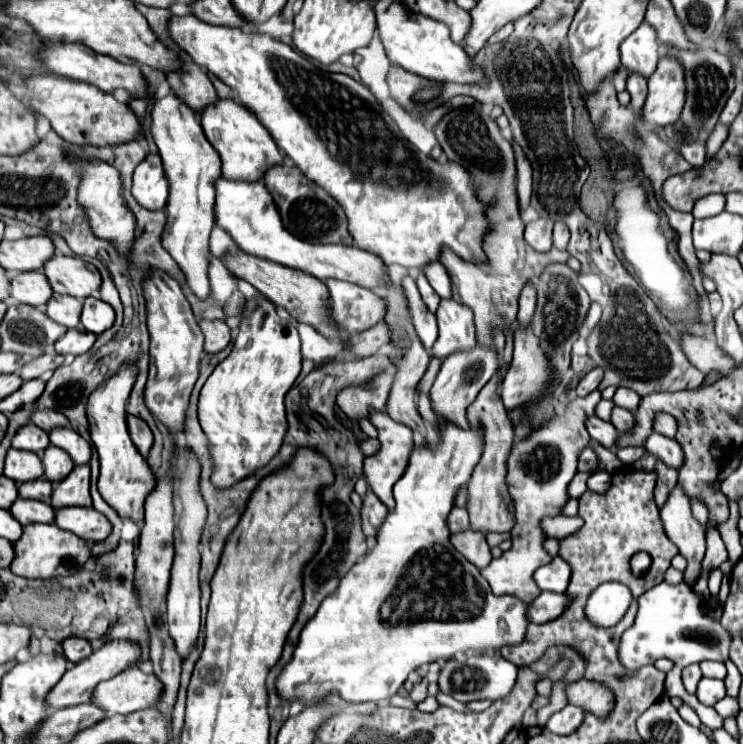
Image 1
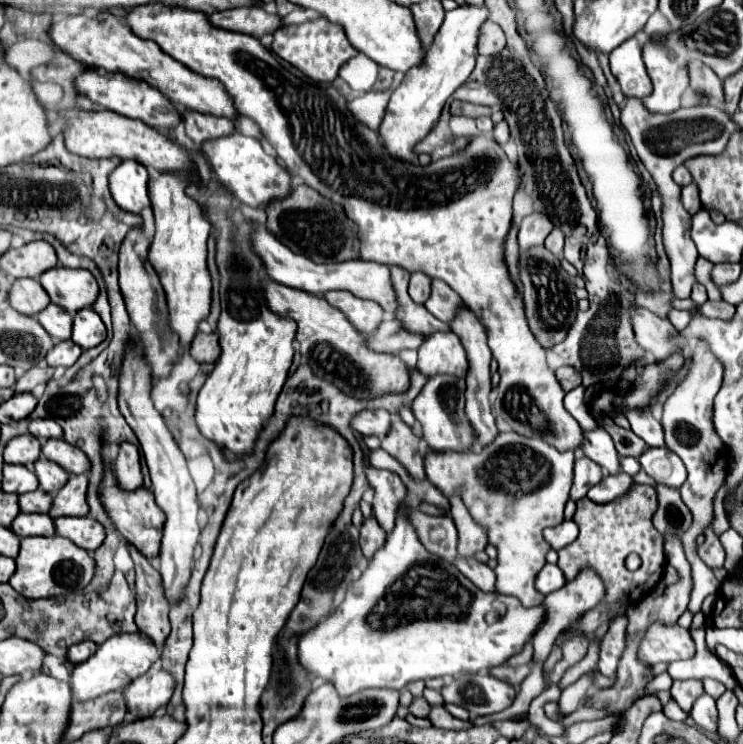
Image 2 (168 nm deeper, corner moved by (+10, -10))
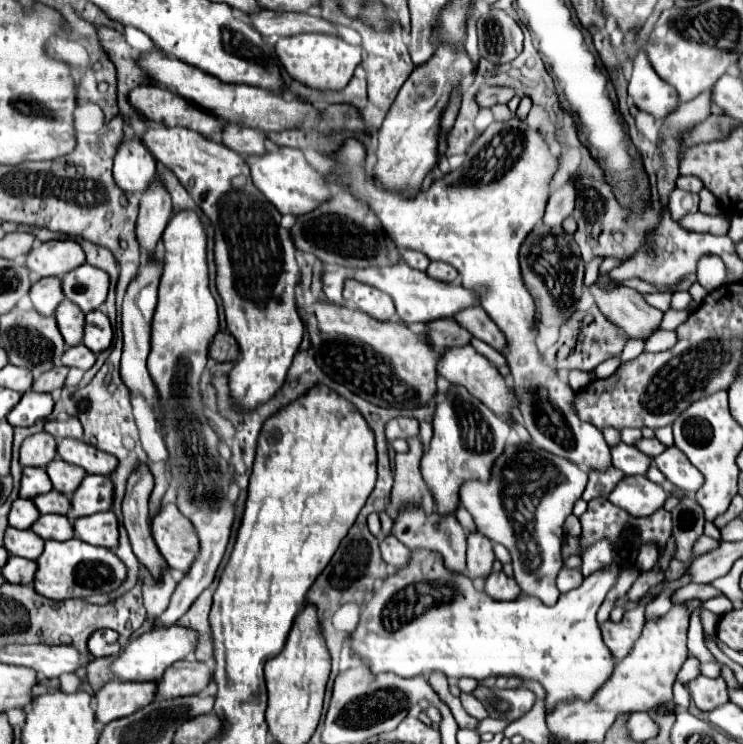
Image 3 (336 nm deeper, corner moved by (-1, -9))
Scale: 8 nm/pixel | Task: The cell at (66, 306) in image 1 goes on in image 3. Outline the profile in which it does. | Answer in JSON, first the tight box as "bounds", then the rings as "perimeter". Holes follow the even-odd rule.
{"bounds":[55,300,85,346],"perimeter":[[[63,300],[59,306],[57,306],[57,312],[55,312],[55,318],[57,318],[57,324],[59,324],[59,330],[65,338],[65,342],[69,346],[75,346],[83,340],[83,326],[85,326],[85,314],[79,310],[79,306],[75,306],[73,302],[67,302]]]}

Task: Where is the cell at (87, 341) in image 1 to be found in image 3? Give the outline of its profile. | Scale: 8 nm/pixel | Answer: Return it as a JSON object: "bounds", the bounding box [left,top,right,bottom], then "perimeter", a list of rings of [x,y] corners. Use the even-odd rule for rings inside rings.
{"bounds":[61,344,95,370],"perimeter":[[[77,344],[77,346],[69,346],[61,358],[63,366],[75,366],[81,370],[89,370],[95,364],[95,354],[85,346],[85,344]]]}

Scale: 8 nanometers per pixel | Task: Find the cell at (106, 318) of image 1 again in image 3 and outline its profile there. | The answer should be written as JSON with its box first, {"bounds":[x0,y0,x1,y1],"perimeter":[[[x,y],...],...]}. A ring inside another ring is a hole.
{"bounds":[83,310,113,352],"perimeter":[[[95,310],[91,314],[85,316],[85,338],[83,344],[91,350],[91,352],[101,352],[107,350],[111,346],[113,340],[113,330],[111,330],[111,322],[107,318],[107,314],[103,314],[101,310]]]}

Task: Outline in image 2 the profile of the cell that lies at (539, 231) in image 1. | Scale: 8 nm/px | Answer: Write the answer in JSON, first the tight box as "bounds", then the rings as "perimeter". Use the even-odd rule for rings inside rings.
{"bounds":[518,213,552,249],"perimeter":[[[530,213],[522,219],[520,223],[520,231],[518,231],[518,245],[520,249],[530,249],[536,245],[542,245],[544,239],[548,237],[548,233],[552,231],[552,221],[548,219],[548,215],[540,213]]]}

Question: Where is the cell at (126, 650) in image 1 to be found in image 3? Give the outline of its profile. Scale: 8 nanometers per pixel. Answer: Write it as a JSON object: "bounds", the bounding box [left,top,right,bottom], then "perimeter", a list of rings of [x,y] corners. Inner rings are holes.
{"bounds":[111,626,197,682],"perimeter":[[[171,626],[171,628],[155,628],[151,632],[141,634],[139,638],[131,640],[113,660],[111,664],[111,674],[113,680],[125,680],[125,682],[159,682],[159,678],[163,676],[163,672],[187,658],[187,654],[197,646],[197,634],[193,630],[187,628],[179,628],[179,626]]]}

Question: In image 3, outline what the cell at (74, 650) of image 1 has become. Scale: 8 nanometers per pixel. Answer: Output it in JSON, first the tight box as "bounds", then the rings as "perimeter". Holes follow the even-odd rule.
{"bounds":[87,630,119,658],"perimeter":[[[97,630],[95,634],[91,634],[87,646],[89,646],[89,652],[91,652],[95,658],[119,654],[117,634],[115,634],[113,630]]]}

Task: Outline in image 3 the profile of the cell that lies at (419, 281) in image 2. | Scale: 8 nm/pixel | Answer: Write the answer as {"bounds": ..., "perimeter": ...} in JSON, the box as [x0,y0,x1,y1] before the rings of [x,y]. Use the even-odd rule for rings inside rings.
{"bounds":[427,262,457,284],"perimeter":[[[431,262],[429,268],[427,268],[427,276],[429,278],[435,278],[439,282],[445,282],[445,284],[451,284],[451,282],[457,280],[455,268],[453,266],[447,266],[443,262]]]}

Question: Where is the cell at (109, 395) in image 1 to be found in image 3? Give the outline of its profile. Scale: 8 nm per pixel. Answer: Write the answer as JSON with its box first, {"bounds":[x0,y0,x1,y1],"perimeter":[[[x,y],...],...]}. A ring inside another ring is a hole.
{"bounds":[151,504,199,572],"perimeter":[[[165,504],[159,514],[151,518],[151,534],[167,564],[187,572],[199,552],[199,542],[193,524],[177,510],[175,504]]]}

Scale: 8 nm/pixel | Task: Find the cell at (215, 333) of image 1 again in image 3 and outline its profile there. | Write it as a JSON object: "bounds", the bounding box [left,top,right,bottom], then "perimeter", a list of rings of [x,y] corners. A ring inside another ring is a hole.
{"bounds":[209,332,239,362],"perimeter":[[[217,332],[211,346],[209,346],[209,358],[215,362],[233,362],[239,356],[239,344],[229,332]]]}

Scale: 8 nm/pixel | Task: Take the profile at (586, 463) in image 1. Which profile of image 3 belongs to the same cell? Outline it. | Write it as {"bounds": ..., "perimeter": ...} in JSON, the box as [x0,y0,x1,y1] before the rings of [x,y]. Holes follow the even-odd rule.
{"bounds":[583,466,623,502],"perimeter":[[[613,466],[607,468],[605,472],[599,472],[599,470],[589,470],[589,484],[583,492],[583,500],[589,502],[597,496],[607,496],[615,484],[623,478],[623,472],[621,470],[615,470]]]}

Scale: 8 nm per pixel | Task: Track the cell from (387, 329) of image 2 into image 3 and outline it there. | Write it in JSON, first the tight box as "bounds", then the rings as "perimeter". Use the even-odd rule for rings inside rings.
{"bounds":[425,318,471,350],"perimeter":[[[439,318],[427,324],[425,338],[435,350],[445,350],[447,346],[465,346],[471,340],[471,334],[463,330],[453,318]]]}

